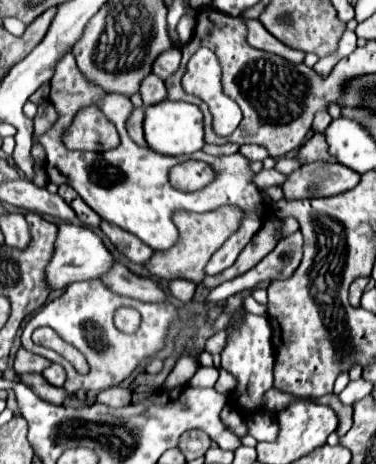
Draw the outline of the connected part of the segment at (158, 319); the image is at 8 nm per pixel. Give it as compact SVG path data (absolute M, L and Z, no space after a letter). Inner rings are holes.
M97 278L97 280L67 284L61 296L53 298L45 306L41 306L35 312L35 316L27 322L27 326L21 334L21 342L23 342L25 350L39 354L39 356L45 356L47 360L57 362L67 370L67 392L69 394L75 394L77 390L85 390L85 392L95 394L95 392L107 390L111 386L119 386L125 378L129 378L139 368L139 364L155 358L165 348L171 324L177 320L177 316L179 316L177 308L171 302L147 304L147 302L141 302L141 300L127 298L127 296L117 296L113 290L109 290L105 286L103 280ZM125 306L135 308L141 314L141 326L133 334L125 334L125 332L117 330L115 324L113 324L113 314L119 308L125 308ZM39 326L53 328L65 342L73 344L87 358L89 372L81 374L57 352L49 352L47 348L33 344L31 334Z

